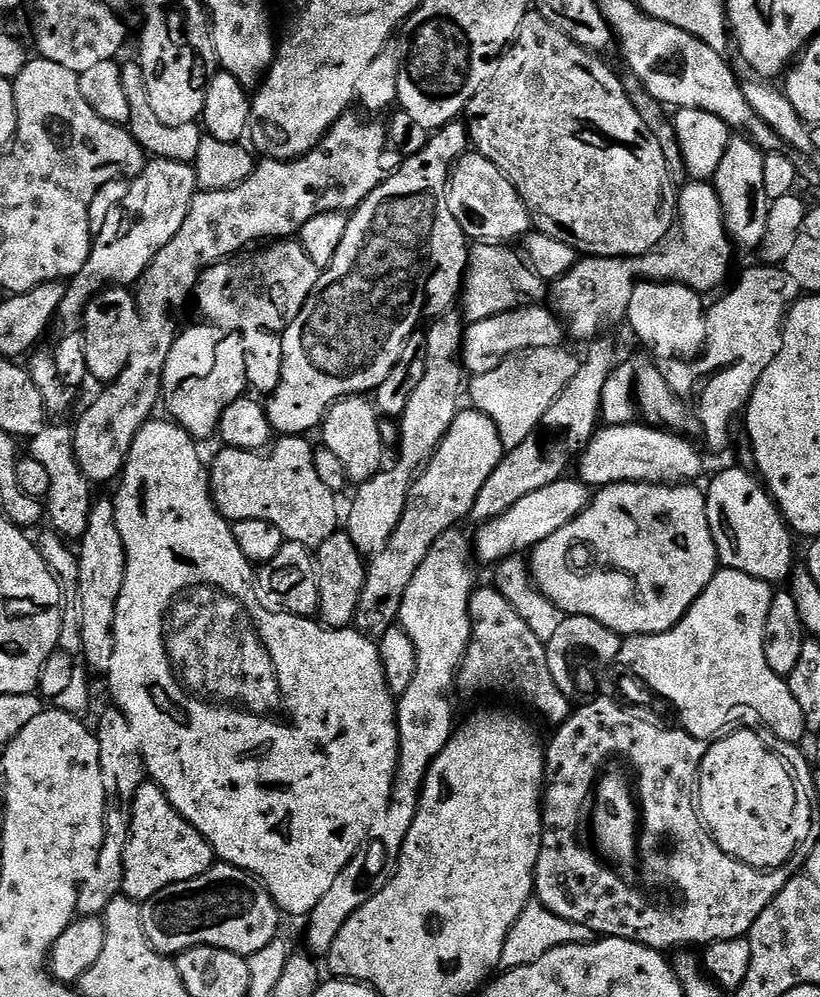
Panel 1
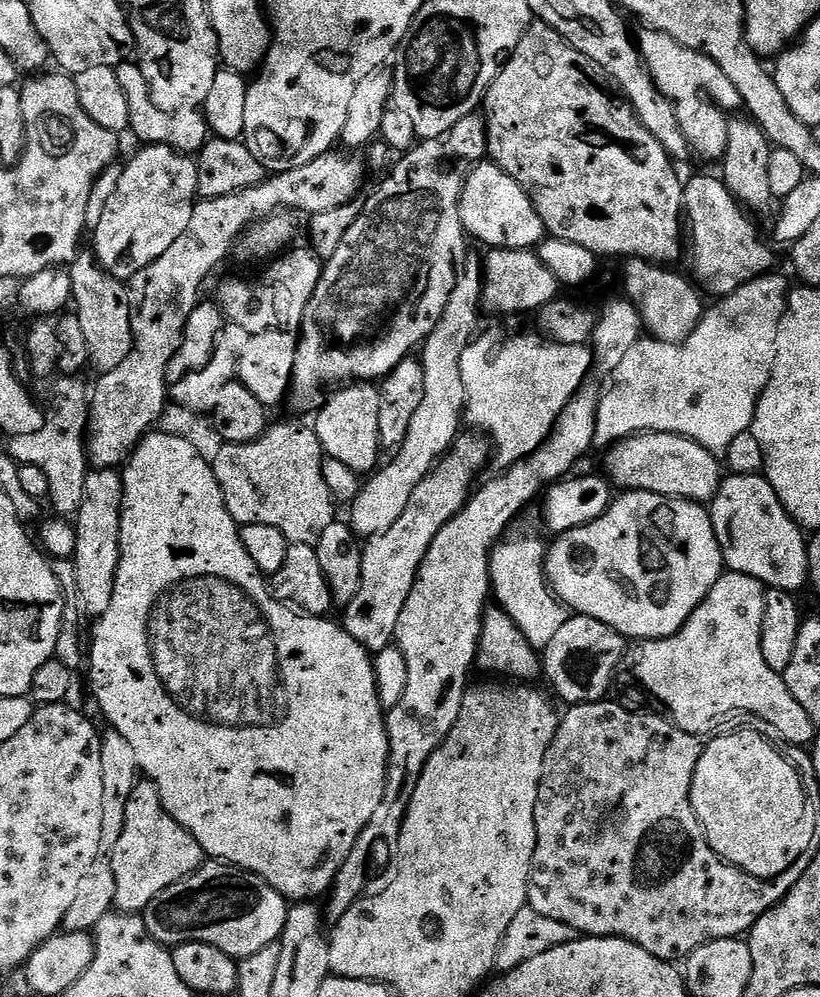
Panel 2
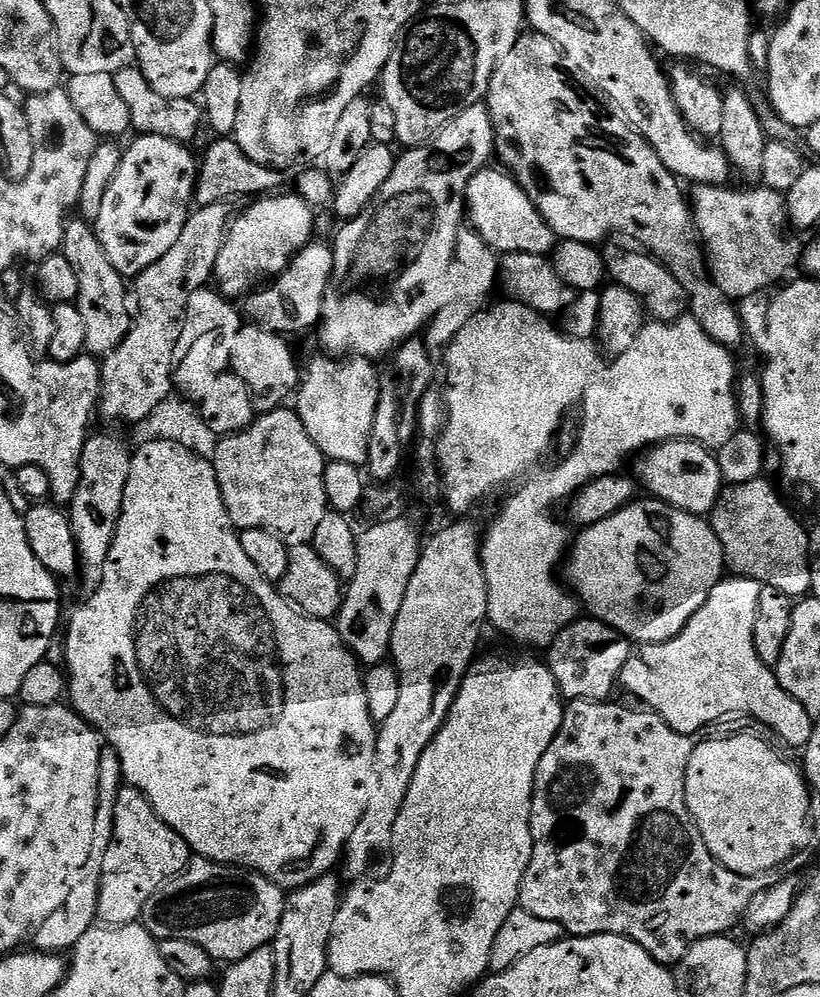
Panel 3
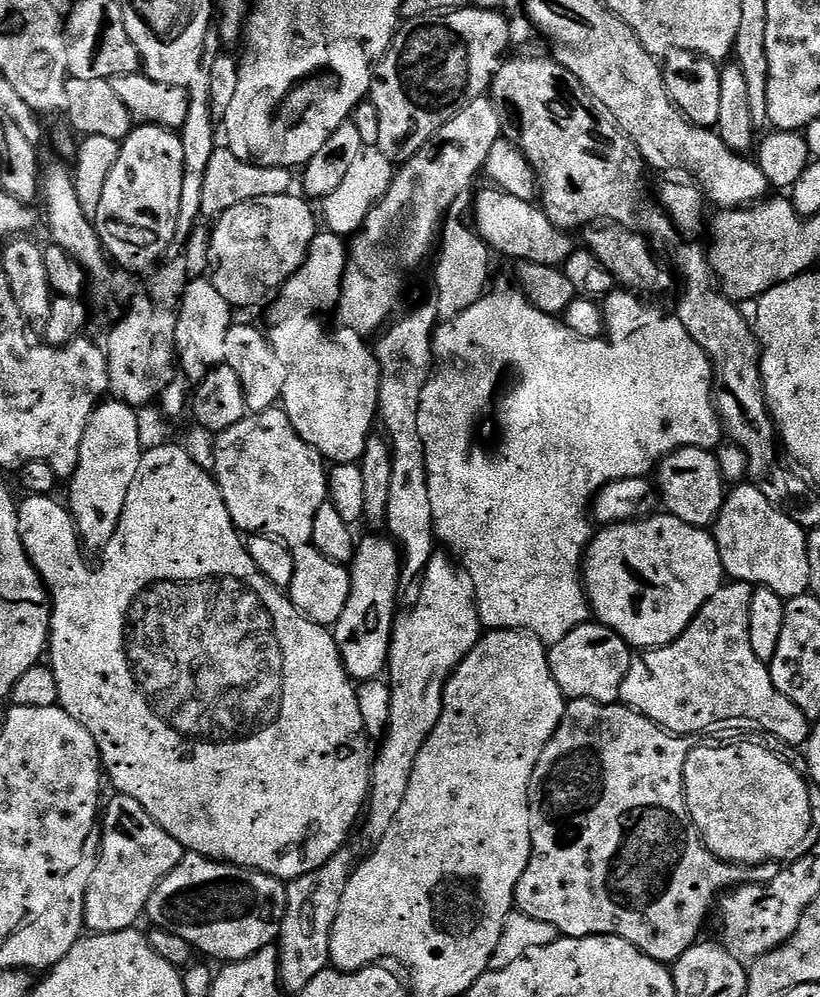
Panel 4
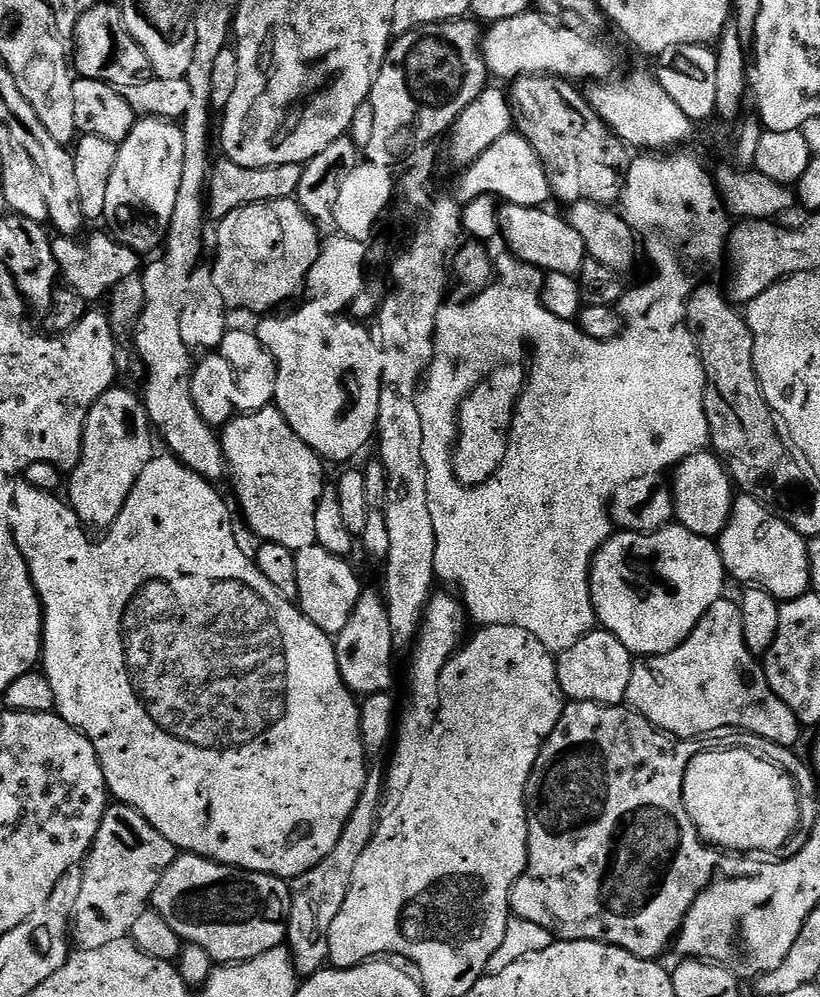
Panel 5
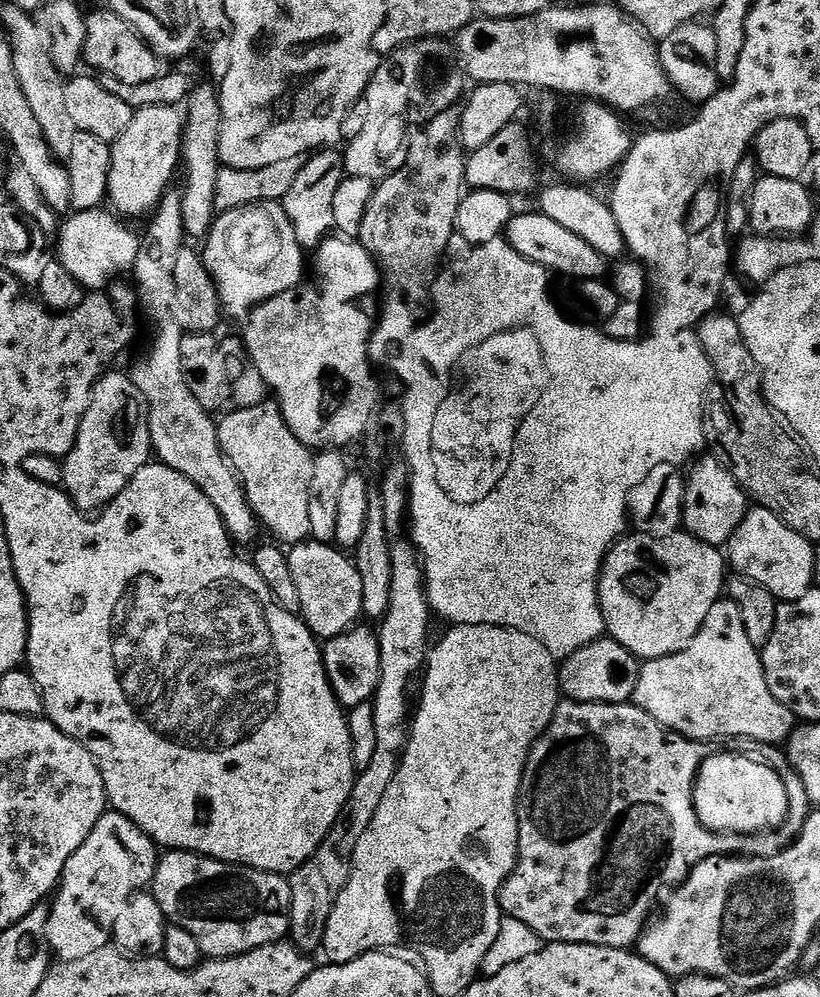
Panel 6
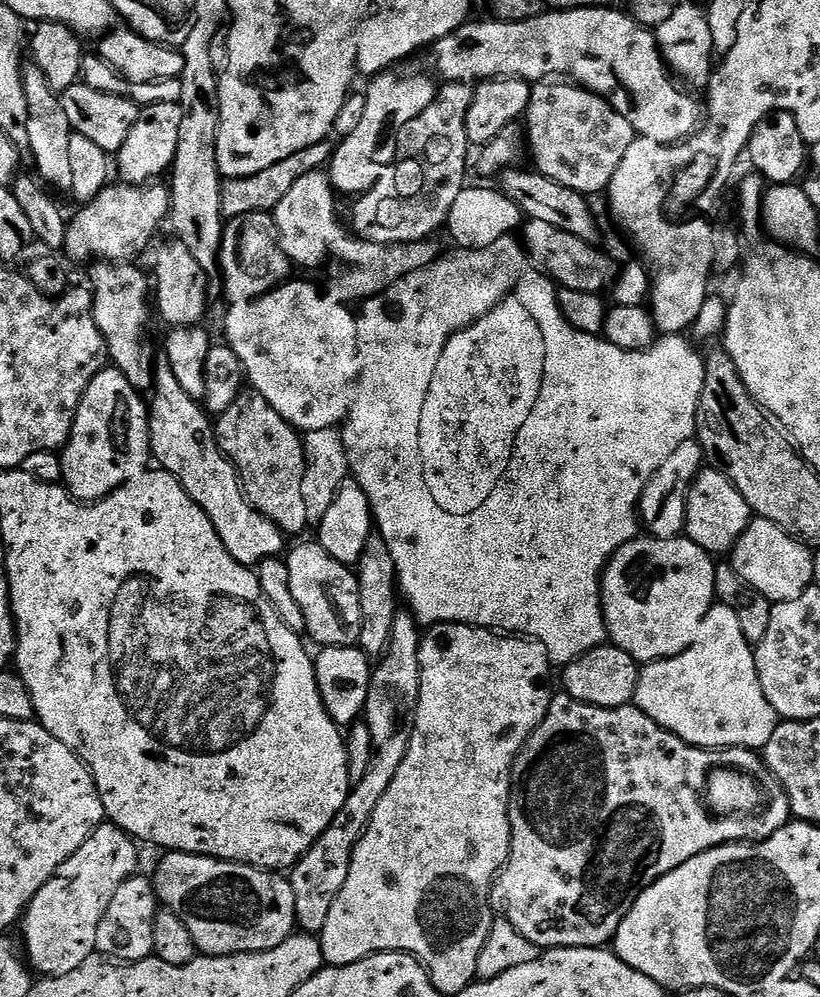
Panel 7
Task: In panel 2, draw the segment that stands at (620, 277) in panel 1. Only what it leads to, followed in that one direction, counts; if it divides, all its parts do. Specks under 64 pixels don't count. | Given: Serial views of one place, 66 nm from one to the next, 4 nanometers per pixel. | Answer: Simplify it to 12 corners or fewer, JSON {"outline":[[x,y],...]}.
{"outline":[[719,175],[684,184],[691,275],[734,294],[773,271],[773,245]]}

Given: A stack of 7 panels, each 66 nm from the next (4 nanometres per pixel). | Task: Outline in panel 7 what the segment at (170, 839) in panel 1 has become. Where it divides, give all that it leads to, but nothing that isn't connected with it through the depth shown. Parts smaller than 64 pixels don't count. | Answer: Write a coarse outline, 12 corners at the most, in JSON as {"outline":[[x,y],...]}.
{"outline":[[105,822],[28,903],[23,947],[41,977],[97,955],[137,841]]}

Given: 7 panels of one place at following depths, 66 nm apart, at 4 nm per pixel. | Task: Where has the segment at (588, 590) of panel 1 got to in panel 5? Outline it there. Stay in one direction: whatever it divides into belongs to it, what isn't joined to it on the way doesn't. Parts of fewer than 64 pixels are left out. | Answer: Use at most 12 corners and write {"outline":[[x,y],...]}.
{"outline":[[679,522],[592,560],[603,631],[670,654],[725,595],[719,547]]}

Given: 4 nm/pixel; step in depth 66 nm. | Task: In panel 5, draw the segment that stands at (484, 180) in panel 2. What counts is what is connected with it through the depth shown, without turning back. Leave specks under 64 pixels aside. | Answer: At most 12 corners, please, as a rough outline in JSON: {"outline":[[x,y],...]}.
{"outline":[[505,203],[499,235],[511,255],[576,276],[582,238],[563,215]]}

